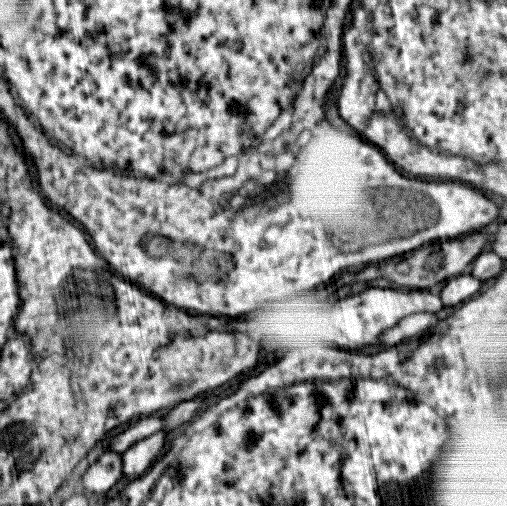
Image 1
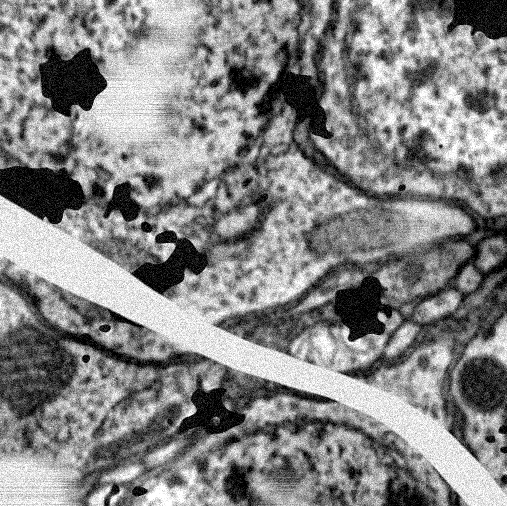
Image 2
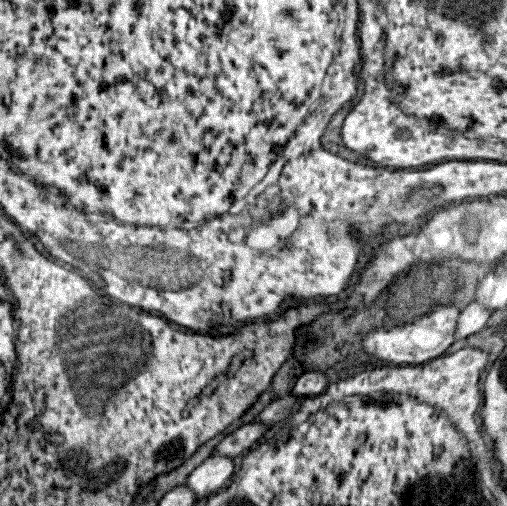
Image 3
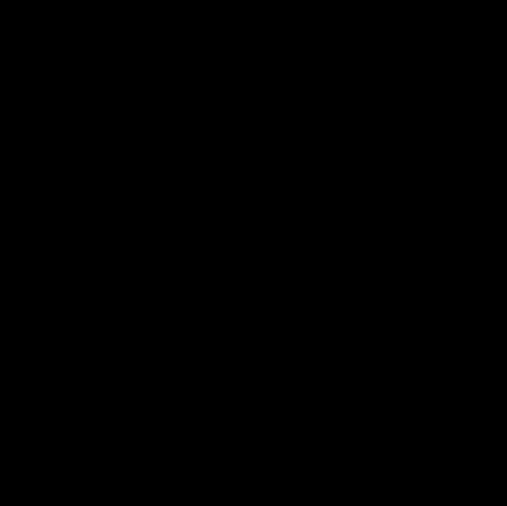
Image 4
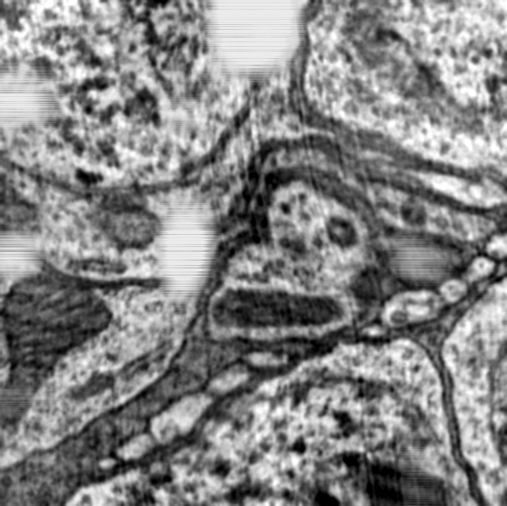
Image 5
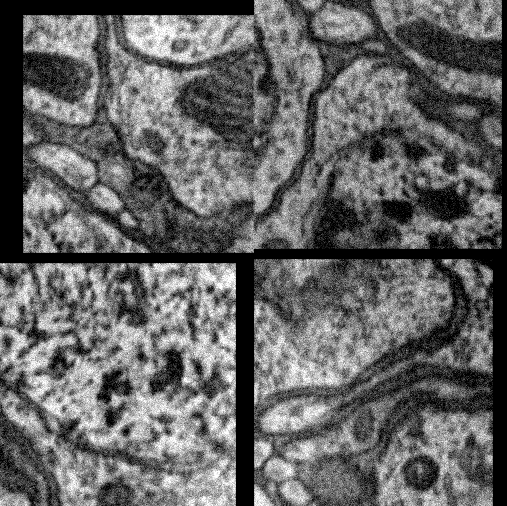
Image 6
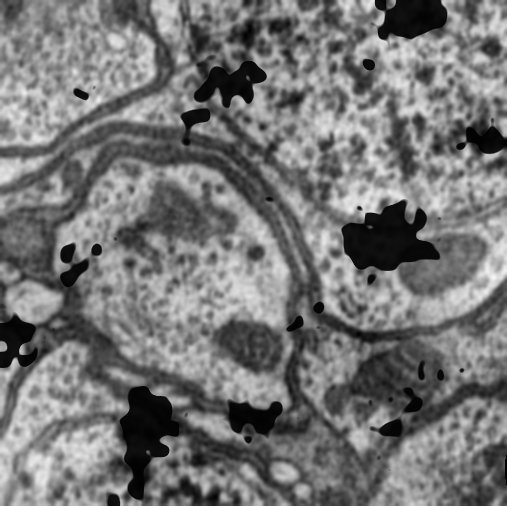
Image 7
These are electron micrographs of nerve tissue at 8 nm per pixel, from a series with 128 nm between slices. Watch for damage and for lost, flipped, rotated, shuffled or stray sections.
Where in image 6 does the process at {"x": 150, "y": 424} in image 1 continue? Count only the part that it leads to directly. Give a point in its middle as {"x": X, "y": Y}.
{"x": 492, "y": 130}

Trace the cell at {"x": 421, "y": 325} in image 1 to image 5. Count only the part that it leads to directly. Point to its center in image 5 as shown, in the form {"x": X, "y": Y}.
{"x": 454, "y": 290}

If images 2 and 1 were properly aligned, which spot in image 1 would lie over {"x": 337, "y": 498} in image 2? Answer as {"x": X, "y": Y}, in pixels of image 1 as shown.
{"x": 379, "y": 457}

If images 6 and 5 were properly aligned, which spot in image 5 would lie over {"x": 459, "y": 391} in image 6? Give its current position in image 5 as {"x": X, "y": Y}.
{"x": 300, "y": 148}

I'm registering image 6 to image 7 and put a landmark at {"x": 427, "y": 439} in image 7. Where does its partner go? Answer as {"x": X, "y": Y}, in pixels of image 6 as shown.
{"x": 249, "y": 158}

